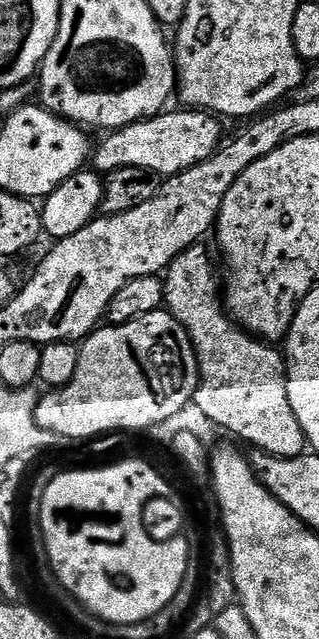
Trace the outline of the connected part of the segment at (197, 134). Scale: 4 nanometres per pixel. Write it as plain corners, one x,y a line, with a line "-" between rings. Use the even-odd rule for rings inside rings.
170,109
161,115
153,115
151,119
141,119
138,123
109,132
103,138
106,140
93,148
93,166
102,173
121,167
135,167
152,169
157,175
169,177
192,169
192,165
200,165
200,161
214,154
223,142
219,120
201,109
181,110

